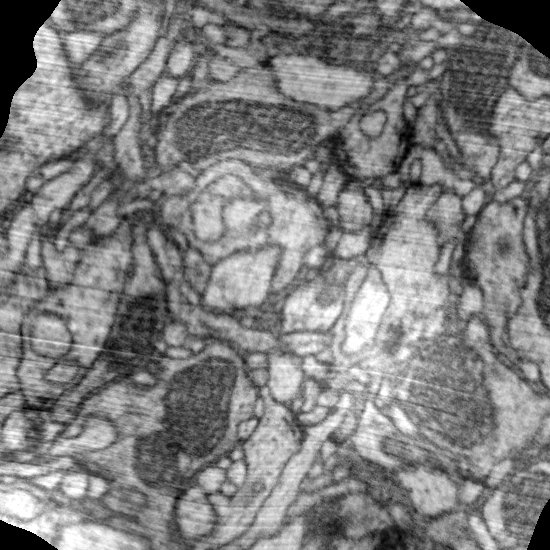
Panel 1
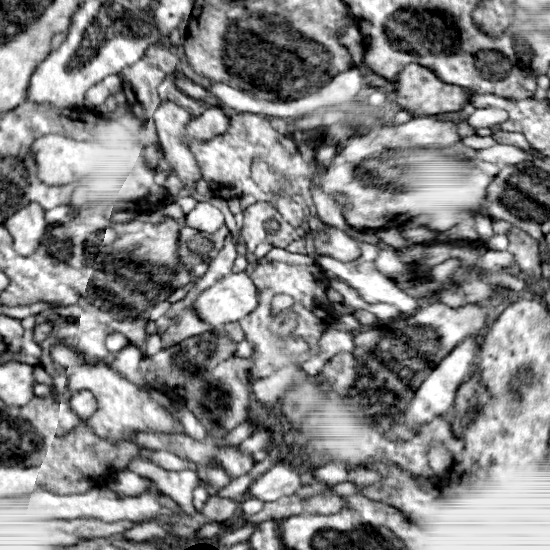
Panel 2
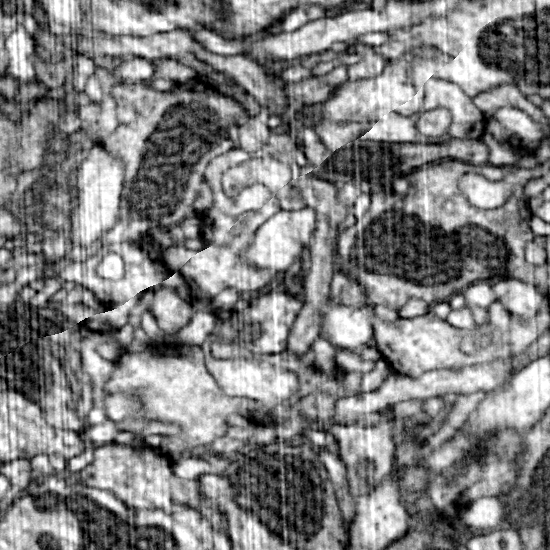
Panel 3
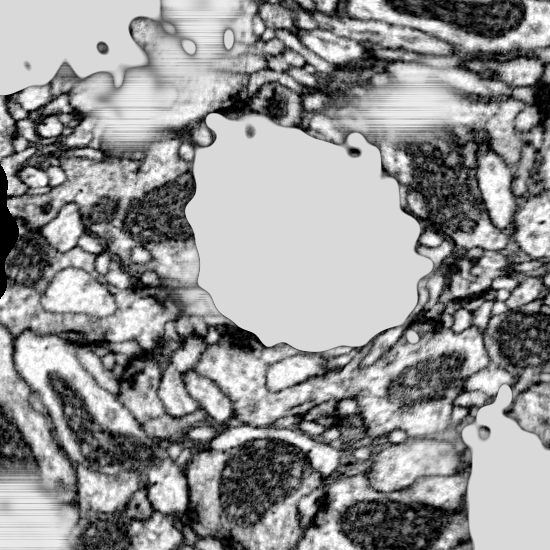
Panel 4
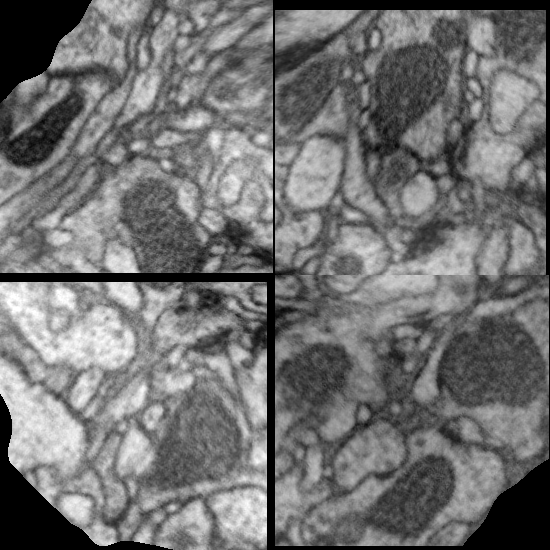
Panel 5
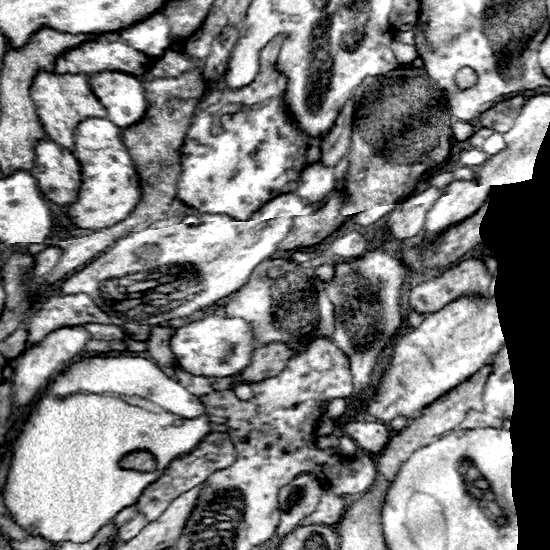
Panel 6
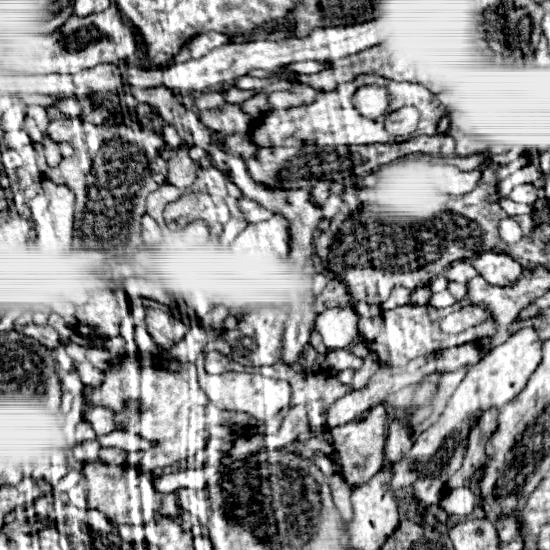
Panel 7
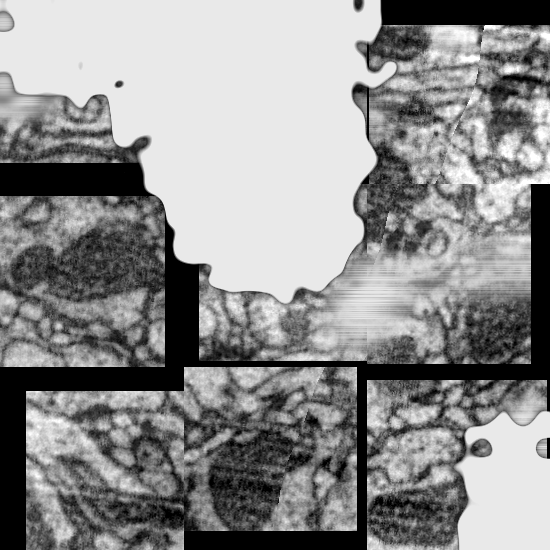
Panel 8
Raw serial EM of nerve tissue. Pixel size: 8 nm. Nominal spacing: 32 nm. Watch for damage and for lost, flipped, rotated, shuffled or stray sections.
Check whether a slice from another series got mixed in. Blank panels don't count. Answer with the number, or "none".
6

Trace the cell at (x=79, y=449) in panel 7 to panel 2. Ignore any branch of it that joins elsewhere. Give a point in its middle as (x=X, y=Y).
(x=484, y=117)

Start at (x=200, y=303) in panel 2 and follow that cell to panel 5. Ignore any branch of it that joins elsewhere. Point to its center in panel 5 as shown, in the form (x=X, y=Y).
(x=314, y=180)

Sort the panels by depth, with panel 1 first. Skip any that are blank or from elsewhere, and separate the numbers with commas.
1, 3, 7, 8, 5, 4, 2

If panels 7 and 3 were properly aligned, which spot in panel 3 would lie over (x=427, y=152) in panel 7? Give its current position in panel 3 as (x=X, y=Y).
(x=459, y=159)

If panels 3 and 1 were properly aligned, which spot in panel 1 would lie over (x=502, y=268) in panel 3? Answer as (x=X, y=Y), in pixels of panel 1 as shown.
(x=169, y=484)

